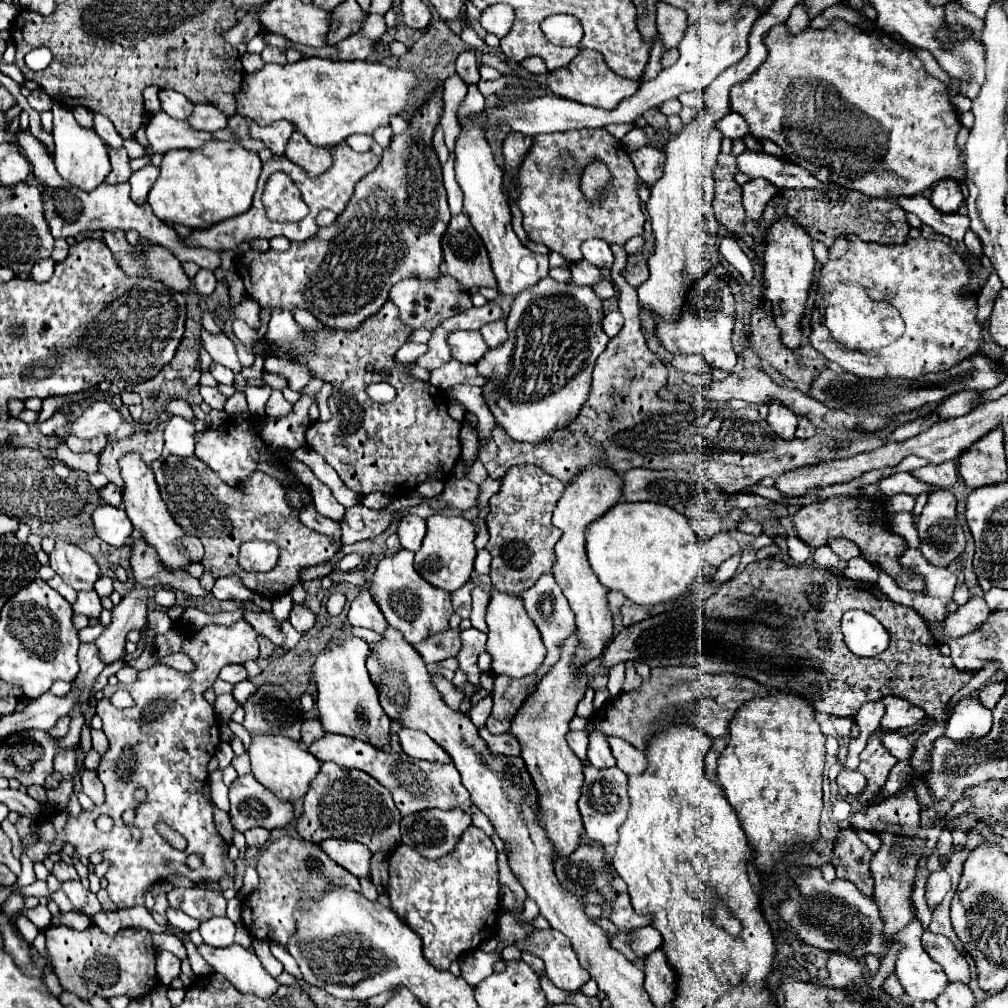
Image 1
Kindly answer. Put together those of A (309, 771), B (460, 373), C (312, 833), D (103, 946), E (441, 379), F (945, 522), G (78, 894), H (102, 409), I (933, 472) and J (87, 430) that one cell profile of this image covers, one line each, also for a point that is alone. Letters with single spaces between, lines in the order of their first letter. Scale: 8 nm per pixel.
A
B E
C
D
F
G
H J
I

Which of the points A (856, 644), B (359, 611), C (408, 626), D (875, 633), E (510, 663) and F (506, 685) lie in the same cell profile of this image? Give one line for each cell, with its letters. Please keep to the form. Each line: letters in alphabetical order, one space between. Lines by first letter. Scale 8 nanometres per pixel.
A D
B
C
E
F

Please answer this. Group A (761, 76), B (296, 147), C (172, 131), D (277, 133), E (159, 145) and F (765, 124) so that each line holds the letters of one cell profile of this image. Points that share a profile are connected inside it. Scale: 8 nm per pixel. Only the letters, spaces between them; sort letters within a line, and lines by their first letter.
A F
B
C E
D

